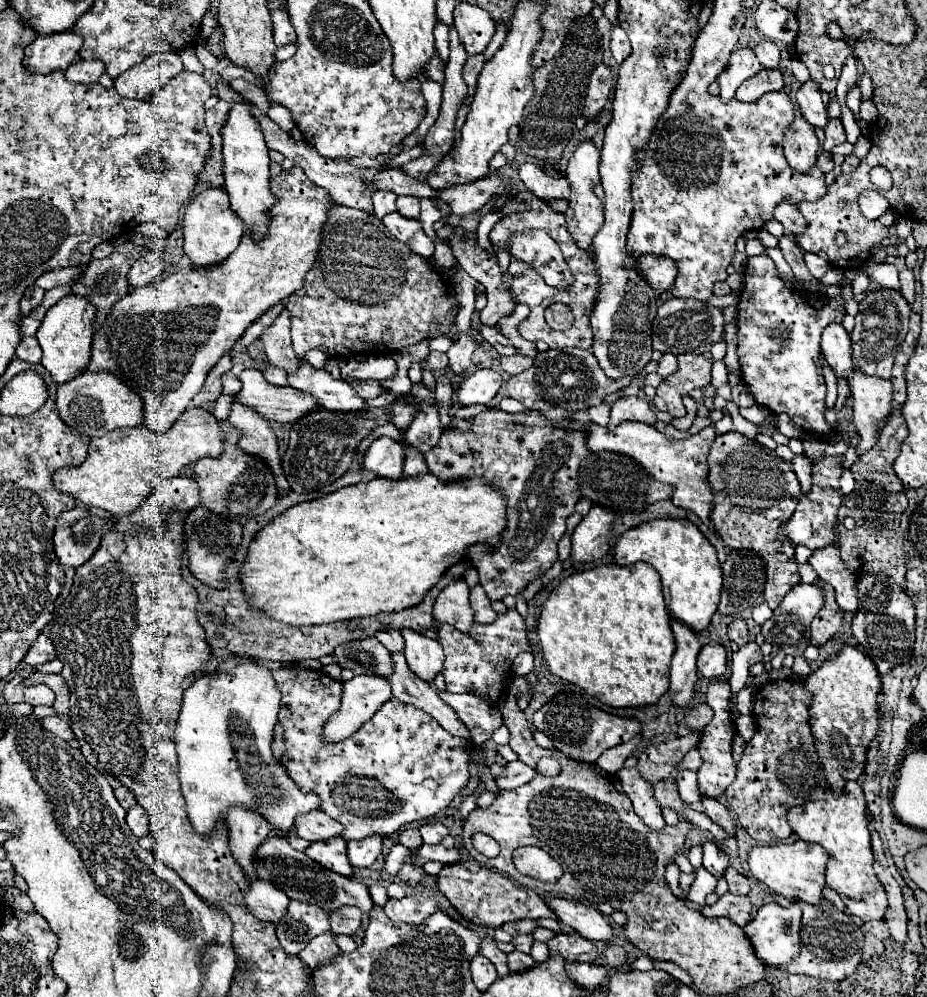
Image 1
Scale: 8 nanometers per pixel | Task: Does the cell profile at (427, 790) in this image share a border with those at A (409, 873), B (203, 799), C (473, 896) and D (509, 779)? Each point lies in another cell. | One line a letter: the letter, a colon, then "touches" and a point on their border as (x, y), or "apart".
A: apart
B: touches (298, 785)
C: apart
D: apart

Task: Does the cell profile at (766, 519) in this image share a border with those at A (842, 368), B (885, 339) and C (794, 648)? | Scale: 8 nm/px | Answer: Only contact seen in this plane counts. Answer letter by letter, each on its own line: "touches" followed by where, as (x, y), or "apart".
A: apart
B: apart
C: touches (789, 591)

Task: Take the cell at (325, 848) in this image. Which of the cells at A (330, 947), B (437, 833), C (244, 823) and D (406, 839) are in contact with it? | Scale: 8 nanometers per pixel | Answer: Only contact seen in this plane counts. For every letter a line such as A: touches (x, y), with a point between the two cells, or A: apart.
A: apart
B: apart
C: apart
D: apart

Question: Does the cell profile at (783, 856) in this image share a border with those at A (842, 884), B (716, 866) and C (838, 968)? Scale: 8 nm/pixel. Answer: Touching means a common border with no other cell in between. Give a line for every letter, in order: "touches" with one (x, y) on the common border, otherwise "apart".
A: touches (824, 851)
B: apart
C: touches (810, 903)

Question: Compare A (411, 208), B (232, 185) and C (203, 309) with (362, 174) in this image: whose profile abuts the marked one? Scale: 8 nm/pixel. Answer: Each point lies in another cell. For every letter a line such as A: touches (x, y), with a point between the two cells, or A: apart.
A: apart
B: touches (260, 128)
C: touches (313, 182)

